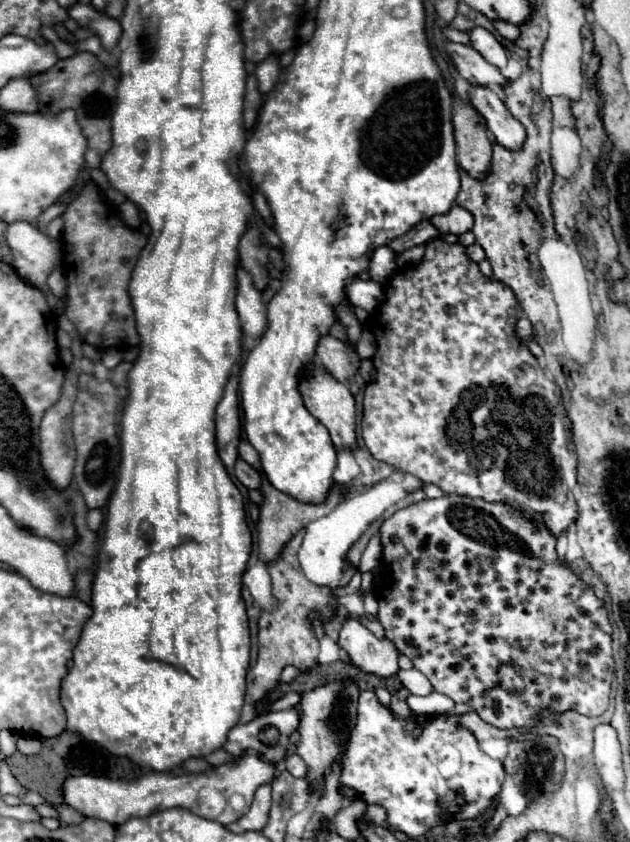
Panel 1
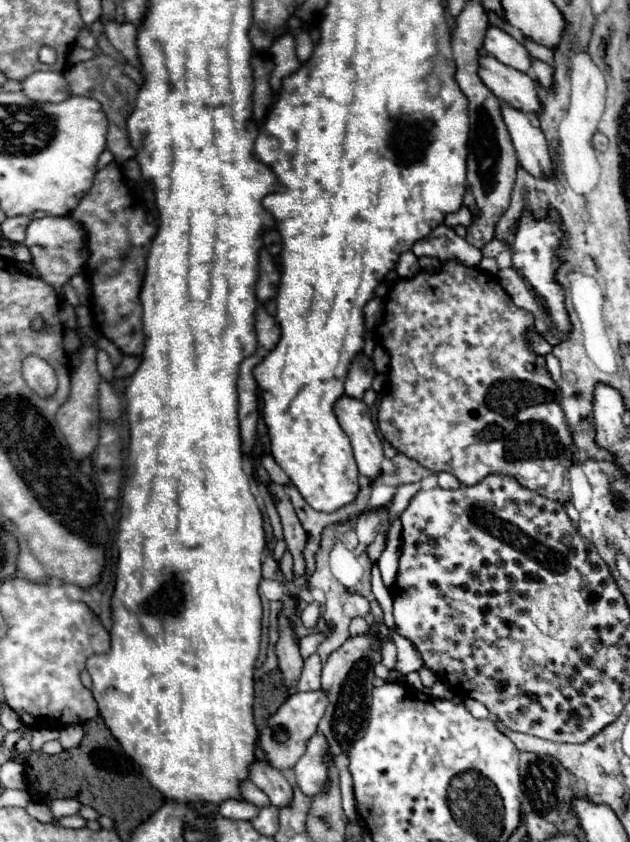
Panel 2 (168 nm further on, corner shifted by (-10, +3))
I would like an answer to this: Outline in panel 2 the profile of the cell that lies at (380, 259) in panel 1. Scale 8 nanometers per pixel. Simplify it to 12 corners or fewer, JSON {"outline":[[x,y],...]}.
{"outline":[[412,251],[398,257],[396,273],[412,277],[418,267],[418,257]]}

